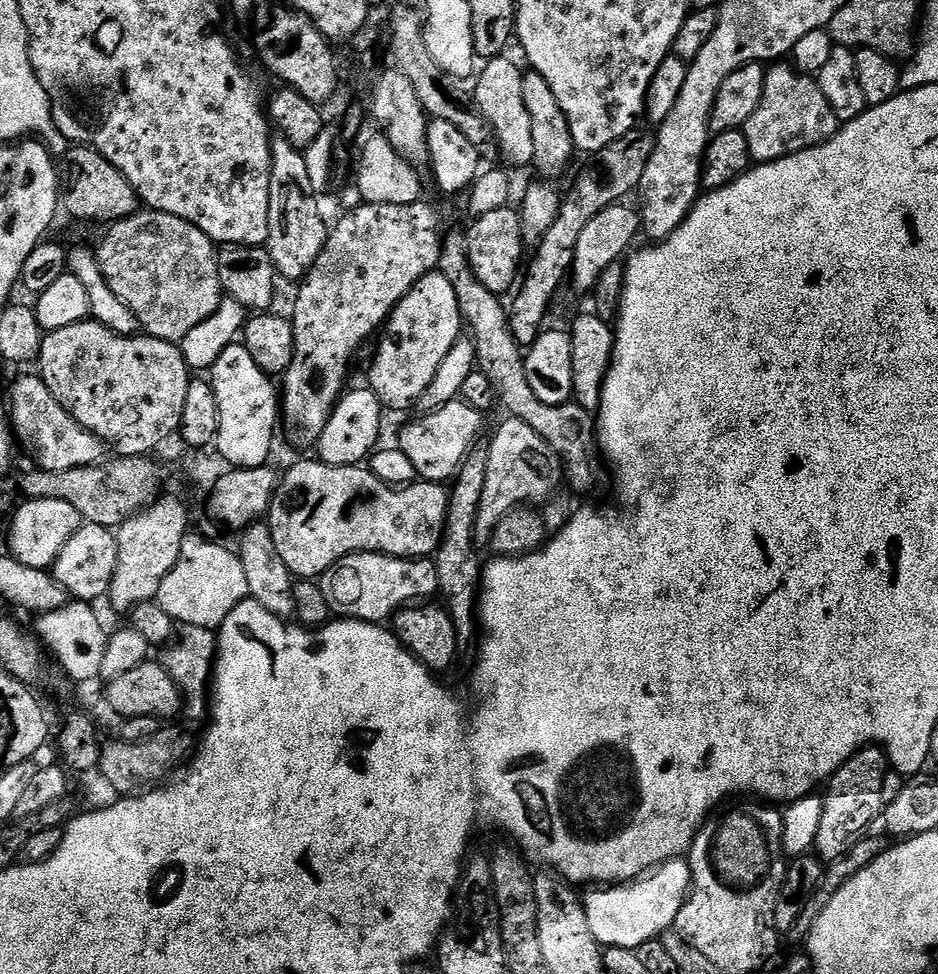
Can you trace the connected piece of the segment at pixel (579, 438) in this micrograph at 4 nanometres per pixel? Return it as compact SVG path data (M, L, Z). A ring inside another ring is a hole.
M463 231L443 233L440 242L440 263L438 270L454 286L454 298L458 298L460 319L466 325L470 335L470 343L476 351L476 368L486 378L490 378L492 388L496 392L499 407L504 407L509 417L526 422L550 450L560 459L566 484L569 484L578 495L584 496L592 492L600 484L600 475L605 475L606 468L602 463L602 453L596 439L596 420L593 413L588 412L576 403L555 408L541 402L534 390L530 390L530 382L526 382L524 369L525 353L517 344L510 330L508 308L497 293L486 290L478 278L474 278L474 270L470 266L468 253L468 237Z

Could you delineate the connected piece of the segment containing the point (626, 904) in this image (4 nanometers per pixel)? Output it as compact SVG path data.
M684 858L667 860L659 868L653 868L647 874L619 886L600 886L587 897L583 897L582 903L586 912L586 922L590 926L590 934L604 948L631 948L638 949L647 940L660 940L664 933L675 925L678 918L678 910L688 899L688 890L692 887L692 871L689 870L688 861Z

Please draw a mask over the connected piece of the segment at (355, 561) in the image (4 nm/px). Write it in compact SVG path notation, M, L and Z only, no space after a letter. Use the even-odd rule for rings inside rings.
M351 552L330 566L318 577L322 594L337 617L346 620L365 620L367 624L380 624L396 615L396 611L409 602L424 602L440 591L435 559L384 556L380 552Z

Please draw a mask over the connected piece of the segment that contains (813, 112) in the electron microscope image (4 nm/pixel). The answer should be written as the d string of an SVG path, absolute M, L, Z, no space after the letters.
M776 62L764 73L764 89L762 100L758 110L750 114L750 120L743 126L743 134L746 138L746 146L750 146L750 154L753 161L767 162L769 160L781 160L792 152L798 152L801 148L812 148L815 144L823 144L836 132L838 121L830 110L830 102L822 95L822 90L816 85L811 75L801 74L788 62Z

